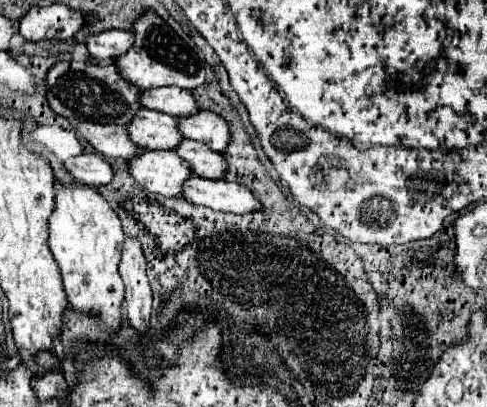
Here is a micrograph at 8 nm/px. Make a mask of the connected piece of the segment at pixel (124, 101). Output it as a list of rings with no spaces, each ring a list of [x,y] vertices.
[[[58,62],[46,72],[44,78],[46,98],[50,108],[72,120],[72,122],[98,122],[98,124],[120,124],[132,120],[134,112],[140,108],[138,94],[140,88],[124,80],[114,64],[98,62]]]

